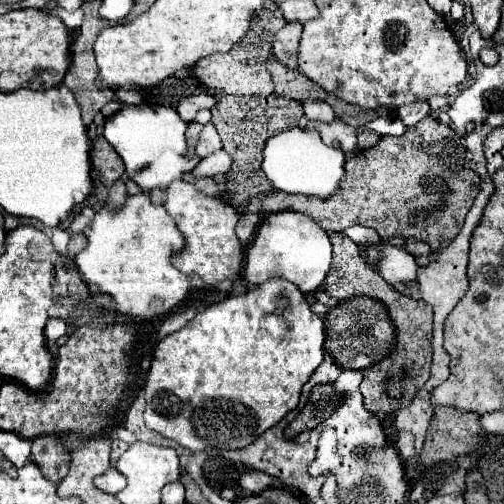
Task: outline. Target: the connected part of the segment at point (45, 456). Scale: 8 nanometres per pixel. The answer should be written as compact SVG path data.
M39 435L33 439L31 461L39 465L45 477L51 477L51 481L61 481L69 473L71 453L63 447L59 435Z

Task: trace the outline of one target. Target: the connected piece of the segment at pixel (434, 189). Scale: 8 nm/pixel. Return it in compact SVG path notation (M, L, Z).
M427 115L417 125L407 127L405 135L381 137L375 147L351 155L345 163L343 187L329 199L273 191L265 197L253 197L247 205L235 209L257 215L293 209L311 215L325 231L365 225L373 227L381 239L395 235L413 237L427 243L433 253L439 253L459 233L479 185L481 177L471 169L461 137L449 125Z

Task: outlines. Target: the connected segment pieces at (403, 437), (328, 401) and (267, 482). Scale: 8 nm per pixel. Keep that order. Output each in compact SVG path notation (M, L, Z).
M399 431L397 435L397 451L403 459L409 459L413 455L413 437L407 431Z
M319 385L311 391L311 399L307 401L307 405L301 409L301 413L289 423L289 427L285 429L285 437L293 439L297 437L301 431L305 429L313 429L317 427L321 421L325 421L331 411L335 411L341 405L341 395L337 395L333 391L331 385Z
M247 471L239 477L239 485L249 493L261 493L263 489L271 487L271 483L273 483L273 477L261 471Z

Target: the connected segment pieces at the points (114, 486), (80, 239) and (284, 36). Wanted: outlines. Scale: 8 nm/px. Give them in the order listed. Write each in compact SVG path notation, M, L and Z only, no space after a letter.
M109 467L107 469L107 473L103 473L103 475L99 475L99 477L95 477L95 487L97 489L101 489L101 491L105 491L105 493L111 493L111 495L115 495L115 493L119 493L123 487L125 487L125 483L127 483L127 479L123 477L123 473L119 473L115 467Z
M73 233L73 235L69 237L69 245L67 245L67 251L69 251L69 253L77 255L77 253L81 253L85 247L87 247L87 237L85 237L83 233Z
M289 21L273 37L273 55L291 69L297 69L297 47L299 47L301 31L303 25L299 21Z

